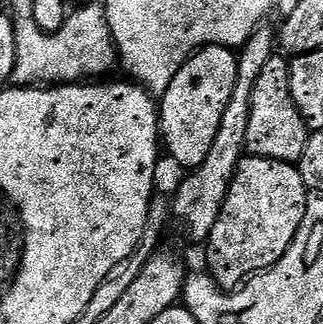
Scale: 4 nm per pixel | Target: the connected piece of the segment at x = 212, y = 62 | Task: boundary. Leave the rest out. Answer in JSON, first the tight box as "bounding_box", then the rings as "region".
{"bounding_box":[160,47,238,169],"region":[[[204,47],[195,51],[172,77],[172,85],[160,97],[160,139],[170,155],[185,169],[199,167],[220,133],[224,109],[236,89],[238,56],[228,47]]]}

